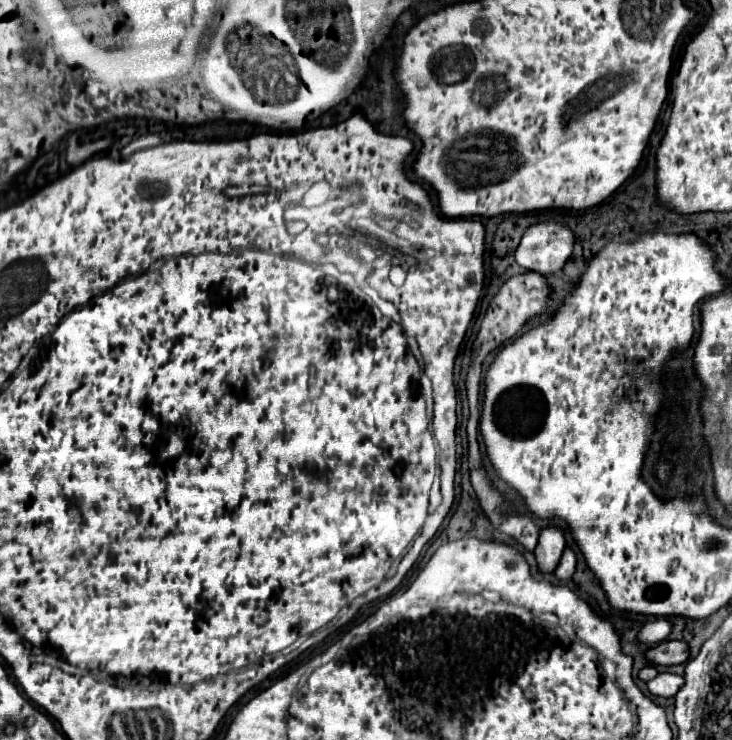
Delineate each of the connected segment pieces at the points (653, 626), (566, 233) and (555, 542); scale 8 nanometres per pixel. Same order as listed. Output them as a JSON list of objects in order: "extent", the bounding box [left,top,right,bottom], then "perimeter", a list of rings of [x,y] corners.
[{"extent":[638,620,672,644],"perimeter":[[[654,620],[654,622],[648,622],[640,632],[638,632],[638,642],[642,644],[656,644],[656,642],[662,642],[668,634],[670,634],[670,628],[672,624],[668,620]]]},{"extent":[514,222,574,276],"perimeter":[[[558,222],[534,224],[522,236],[514,258],[516,262],[542,276],[562,276],[562,268],[572,254],[574,234]]]},{"extent":[534,528,564,574],"perimeter":[[[546,528],[540,532],[534,556],[538,562],[538,570],[544,574],[552,574],[560,562],[564,550],[564,534],[560,528]]]}]

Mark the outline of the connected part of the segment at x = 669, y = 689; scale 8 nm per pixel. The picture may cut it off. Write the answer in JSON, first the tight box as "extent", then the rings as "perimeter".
{"extent":[648,672,684,698],"perimeter":[[[662,672],[662,674],[658,674],[654,680],[648,682],[648,690],[650,690],[654,696],[660,696],[660,698],[672,698],[672,696],[676,696],[676,692],[678,692],[678,688],[680,688],[682,684],[684,684],[684,678],[682,678],[682,676]]]}

